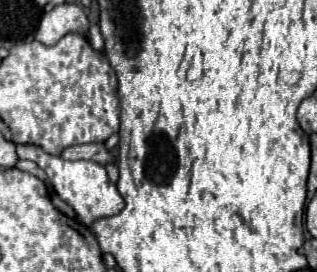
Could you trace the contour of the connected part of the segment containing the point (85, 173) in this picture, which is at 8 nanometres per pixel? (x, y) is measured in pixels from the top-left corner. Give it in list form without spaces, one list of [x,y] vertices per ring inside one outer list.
[[[18,144],[16,145],[16,152],[20,159],[35,161],[47,173],[57,195],[67,205],[71,205],[75,209],[79,221],[83,221],[85,225],[91,225],[95,219],[101,219],[101,217],[117,215],[121,211],[121,207],[125,205],[115,183],[109,181],[105,167],[95,163],[95,161],[67,161],[67,159],[61,159],[61,157],[47,155],[41,147],[35,145]]]

